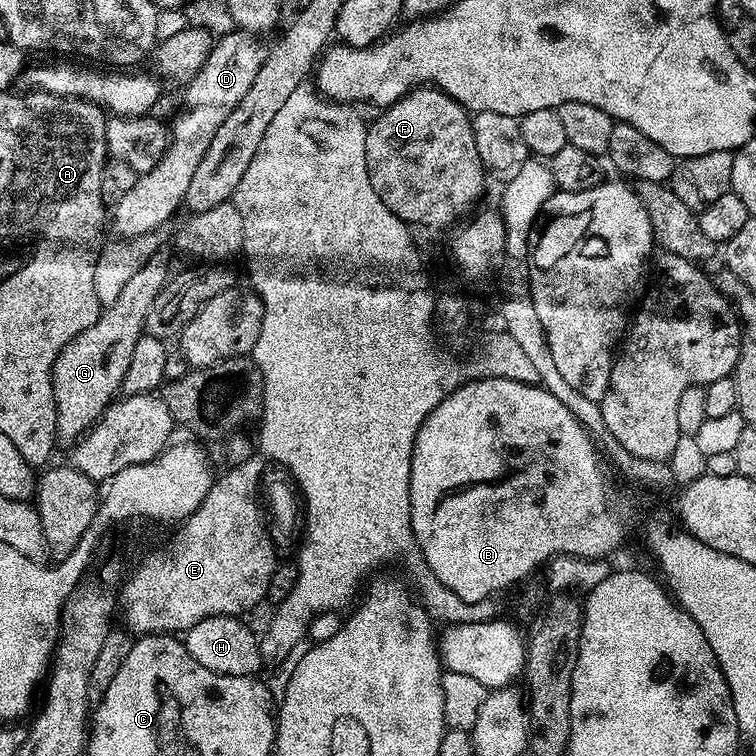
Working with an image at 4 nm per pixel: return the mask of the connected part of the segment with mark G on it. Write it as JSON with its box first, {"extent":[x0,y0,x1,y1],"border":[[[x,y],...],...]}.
{"extent":[52,250,170,442],"border":[[[158,250],[151,258],[133,274],[126,286],[118,289],[116,296],[101,311],[98,322],[73,338],[61,350],[54,366],[52,367],[52,385],[54,386],[54,402],[56,403],[56,435],[61,441],[75,442],[96,425],[102,413],[108,409],[121,395],[126,378],[126,369],[130,367],[130,358],[134,355],[134,342],[145,335],[144,323],[149,306],[154,303],[154,298],[168,285],[170,271],[168,272],[168,256],[164,250]]]}

